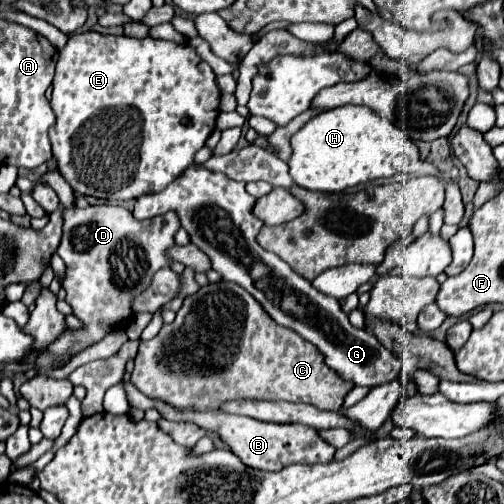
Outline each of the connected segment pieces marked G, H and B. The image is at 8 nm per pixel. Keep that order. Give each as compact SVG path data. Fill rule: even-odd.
M189 168L165 190L137 198L133 216L137 220L145 220L165 214L167 210L175 210L181 218L181 226L189 232L191 242L209 254L213 270L217 270L223 280L243 286L261 302L265 312L277 324L295 330L307 342L317 346L317 350L321 350L325 356L325 364L341 374L341 378L347 382L375 388L399 378L401 362L393 352L385 350L377 338L373 338L371 330L353 328L337 298L321 294L307 278L301 278L297 272L293 272L285 260L259 246L257 234L263 228L263 222L253 214L255 202L257 200L247 194L245 182L235 182L223 172ZM385 366L389 366L389 370L385 370Z
M341 106L311 118L291 138L291 160L289 174L293 180L307 190L341 192L345 188L403 174L407 178L429 174L431 166L421 162L417 144L401 128L393 126L387 118L365 106Z
M125 382L127 390L127 400L133 408L147 410L147 408L157 408L165 420L175 420L175 422L195 422L201 428L207 428L209 432L217 432L229 448L251 468L259 470L281 470L283 466L289 464L327 464L333 460L335 448L325 444L325 440L317 434L315 428L303 426L303 424L271 424L271 422L259 422L253 418L245 416L235 416L235 414L225 414L221 410L209 410L209 412L195 412L195 410L175 410L169 404L163 404L161 400L151 400L145 394L141 394L131 382Z

